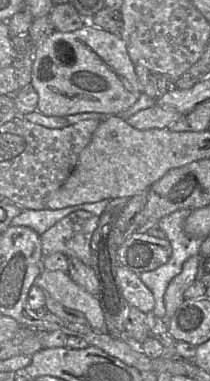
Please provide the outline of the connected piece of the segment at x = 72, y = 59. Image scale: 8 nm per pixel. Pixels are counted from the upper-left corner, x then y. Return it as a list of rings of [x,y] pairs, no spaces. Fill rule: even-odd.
[[[85,19],[85,25],[77,30],[55,30],[34,51],[30,85],[38,93],[37,111],[46,116],[65,116],[83,112],[108,115],[131,107],[139,98],[140,85],[125,43],[119,35],[97,28]],[[42,61],[47,61],[45,77],[37,74]]]

